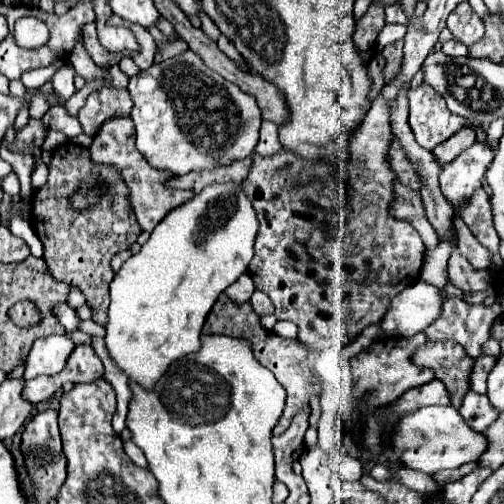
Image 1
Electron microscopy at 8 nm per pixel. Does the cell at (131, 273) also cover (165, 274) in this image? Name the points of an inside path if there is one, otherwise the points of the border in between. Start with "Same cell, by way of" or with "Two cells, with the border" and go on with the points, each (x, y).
Same cell, by way of (146, 274)

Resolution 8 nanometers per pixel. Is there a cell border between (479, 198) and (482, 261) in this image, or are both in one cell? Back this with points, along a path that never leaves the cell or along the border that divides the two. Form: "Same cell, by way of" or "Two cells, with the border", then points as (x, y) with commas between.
Two cells, with the border (456, 216), (460, 217), (464, 221), (464, 224), (472, 231), (472, 234), (474, 234), (474, 236), (482, 243), (482, 246), (485, 246), (491, 253)

